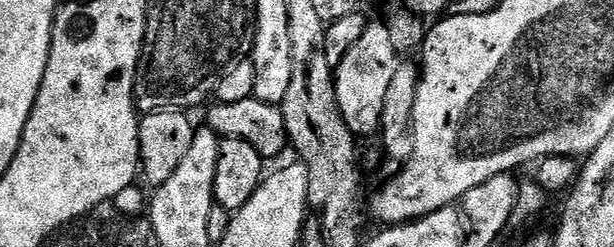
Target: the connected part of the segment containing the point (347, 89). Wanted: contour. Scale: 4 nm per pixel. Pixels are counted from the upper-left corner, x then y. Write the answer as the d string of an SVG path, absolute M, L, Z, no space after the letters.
M370 23L361 38L345 53L339 66L334 67L336 102L343 123L352 135L375 134L380 129L385 92L389 92L389 83L393 81L393 72L399 67L401 55L393 48L389 32L384 23Z

